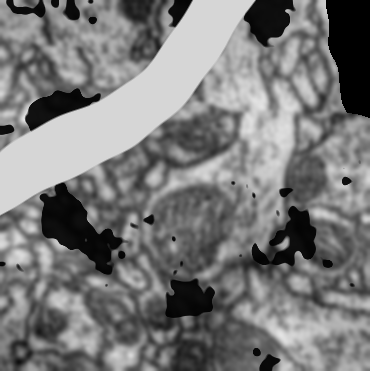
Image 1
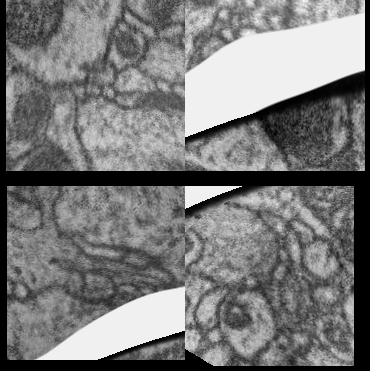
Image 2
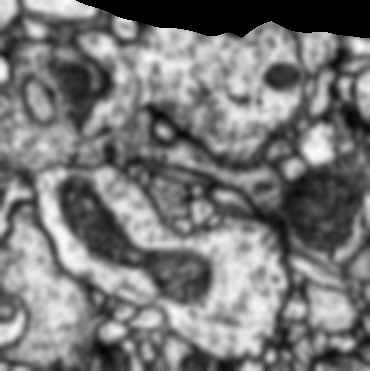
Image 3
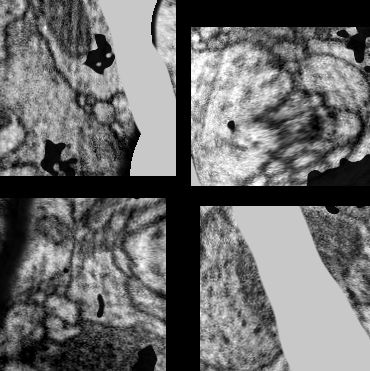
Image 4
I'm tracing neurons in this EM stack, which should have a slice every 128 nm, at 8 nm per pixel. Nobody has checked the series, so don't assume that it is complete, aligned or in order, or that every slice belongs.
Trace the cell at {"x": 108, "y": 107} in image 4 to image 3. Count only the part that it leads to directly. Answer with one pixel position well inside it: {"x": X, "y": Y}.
{"x": 123, "y": 313}

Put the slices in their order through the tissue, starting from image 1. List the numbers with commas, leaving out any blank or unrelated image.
1, 2, 3, 4

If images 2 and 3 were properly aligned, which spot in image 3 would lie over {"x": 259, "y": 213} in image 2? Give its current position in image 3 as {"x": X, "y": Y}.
{"x": 86, "y": 276}

